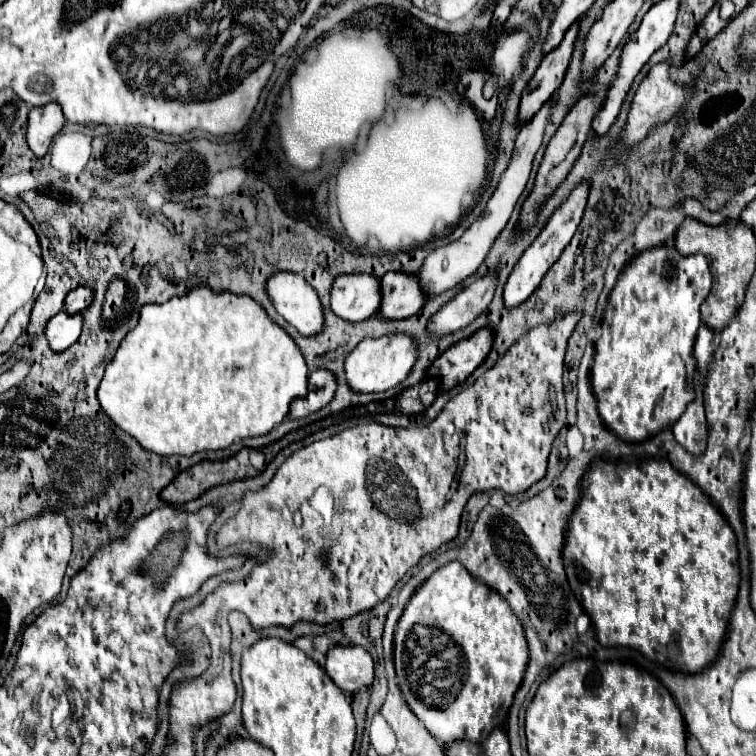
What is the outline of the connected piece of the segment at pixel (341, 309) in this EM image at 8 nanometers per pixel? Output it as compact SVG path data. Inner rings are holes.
M370 273L340 275L330 295L332 311L346 321L364 321L380 309L380 279Z

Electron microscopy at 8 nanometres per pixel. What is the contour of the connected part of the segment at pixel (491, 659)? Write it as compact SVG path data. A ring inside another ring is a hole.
M450 561L448 565L438 567L422 585L420 589L416 589L416 593L412 595L412 599L408 601L400 621L398 621L398 629L394 635L394 665L396 665L396 677L398 677L398 685L410 705L410 709L414 711L414 715L424 723L424 727L444 745L452 743L452 741L484 741L484 737L488 737L488 733L494 729L494 725L498 727L500 723L504 723L504 719L508 717L508 709L514 701L514 693L518 691L522 679L524 679L524 671L526 671L526 663L528 663L528 645L526 645L526 637L524 637L524 629L520 619L514 615L514 611L510 609L510 605L504 601L504 597L500 597L494 589L490 589L488 585L484 585L482 581L478 581L476 577L472 577L466 567L460 561ZM424 627L424 631L420 631L416 635L416 629Z

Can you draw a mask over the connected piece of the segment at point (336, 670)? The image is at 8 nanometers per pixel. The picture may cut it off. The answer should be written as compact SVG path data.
M334 645L326 655L328 677L348 695L374 681L374 661L362 645Z

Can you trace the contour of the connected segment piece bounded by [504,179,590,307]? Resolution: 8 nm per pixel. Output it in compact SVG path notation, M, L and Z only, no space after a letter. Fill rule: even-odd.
M582 179L572 191L570 195L558 205L558 209L550 215L550 219L546 221L544 229L540 231L540 235L534 239L534 243L522 253L522 257L518 259L518 265L514 265L510 277L508 277L508 283L504 287L504 301L506 301L506 307L516 307L520 303L524 303L532 293L534 289L540 285L544 273L550 269L550 265L560 257L562 249L570 243L580 219L582 219L582 213L584 213L584 207L586 207L586 201L588 201L588 191L590 191L590 181L588 179Z

